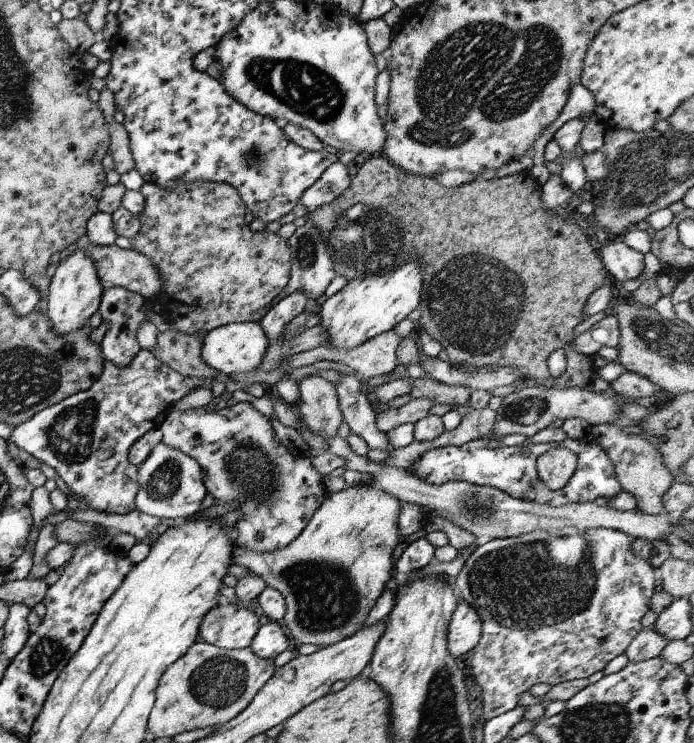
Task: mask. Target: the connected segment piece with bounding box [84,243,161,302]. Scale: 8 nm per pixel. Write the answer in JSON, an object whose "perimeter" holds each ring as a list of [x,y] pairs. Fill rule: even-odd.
{"perimeter":[[[88,243],[84,247],[84,251],[92,260],[97,278],[101,284],[105,284],[105,288],[107,288],[107,286],[121,287],[129,292],[138,294],[146,300],[153,301],[153,296],[156,296],[161,282],[157,271],[146,256],[139,254],[131,248],[119,248],[114,243],[107,246]]]}

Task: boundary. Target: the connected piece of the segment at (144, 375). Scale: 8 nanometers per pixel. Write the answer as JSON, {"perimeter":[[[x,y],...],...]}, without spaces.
{"perimeter":[[[140,348],[122,367],[103,360],[98,379],[88,389],[36,412],[29,420],[14,427],[6,442],[13,442],[17,448],[51,466],[70,491],[85,500],[89,508],[122,515],[134,510],[132,500],[136,491],[136,468],[127,460],[130,446],[148,430],[159,428],[166,414],[172,410],[173,402],[204,383],[205,380],[199,377],[175,372],[159,362],[148,350]]]}

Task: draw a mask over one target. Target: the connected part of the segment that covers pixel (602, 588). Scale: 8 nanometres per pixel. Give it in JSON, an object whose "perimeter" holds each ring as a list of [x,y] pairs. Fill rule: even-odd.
{"perimeter":[[[561,527],[560,529],[541,530],[535,529],[530,533],[520,534],[516,537],[503,537],[491,539],[474,548],[471,555],[465,560],[456,577],[452,578],[454,586],[458,586],[461,592],[461,601],[470,604],[475,612],[478,612],[482,622],[479,642],[472,648],[473,658],[469,667],[475,677],[475,684],[479,686],[482,700],[482,716],[486,720],[495,718],[508,710],[514,709],[522,692],[525,692],[532,684],[544,682],[549,686],[555,686],[559,682],[567,682],[573,678],[587,678],[593,672],[603,670],[609,660],[623,654],[630,642],[638,636],[641,627],[641,617],[647,612],[649,598],[655,590],[653,571],[649,563],[643,558],[635,556],[630,551],[630,542],[636,537],[621,532],[619,529],[605,527]]]}

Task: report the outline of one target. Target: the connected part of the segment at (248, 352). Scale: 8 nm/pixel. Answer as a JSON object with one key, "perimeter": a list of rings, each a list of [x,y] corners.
{"perimeter":[[[227,323],[208,330],[201,338],[200,355],[202,361],[214,371],[225,375],[239,374],[256,368],[261,362],[269,341],[265,338],[259,323]]]}

